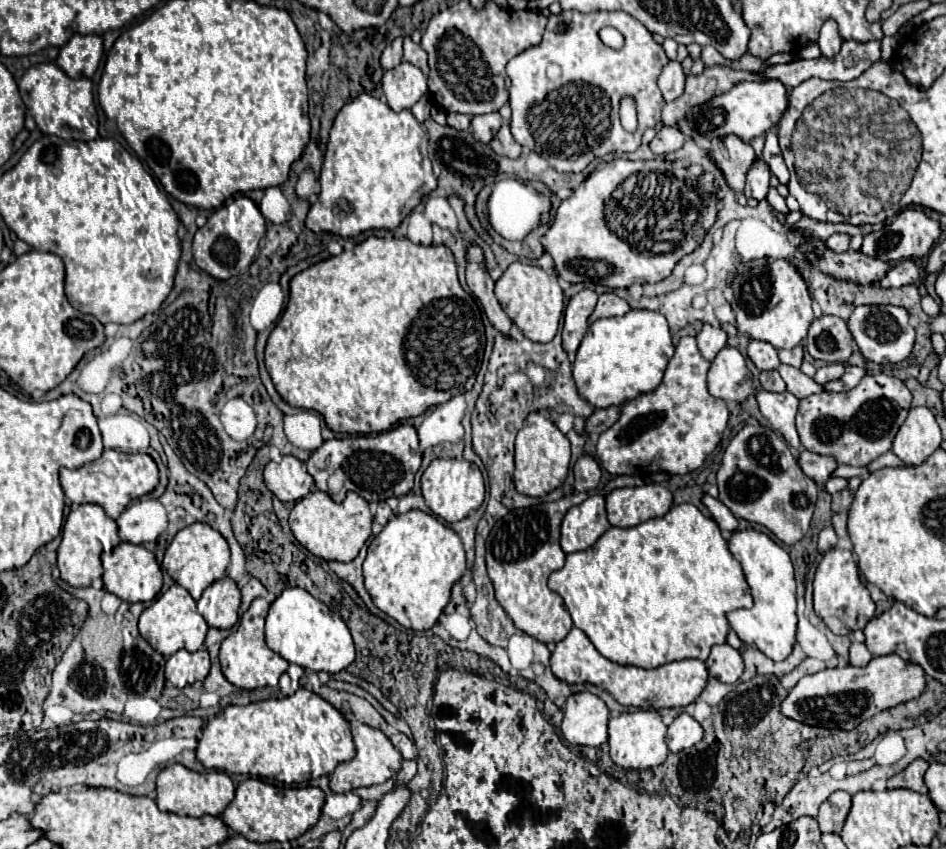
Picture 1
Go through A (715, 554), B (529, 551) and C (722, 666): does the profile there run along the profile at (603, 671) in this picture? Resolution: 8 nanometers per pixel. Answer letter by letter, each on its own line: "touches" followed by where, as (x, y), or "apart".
A: touches (630, 664)
B: touches (564, 636)
C: touches (707, 670)

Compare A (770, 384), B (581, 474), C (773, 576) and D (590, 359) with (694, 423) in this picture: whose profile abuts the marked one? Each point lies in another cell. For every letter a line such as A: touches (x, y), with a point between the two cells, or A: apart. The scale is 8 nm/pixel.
A: apart
B: touches (600, 463)
C: apart
D: touches (658, 384)

